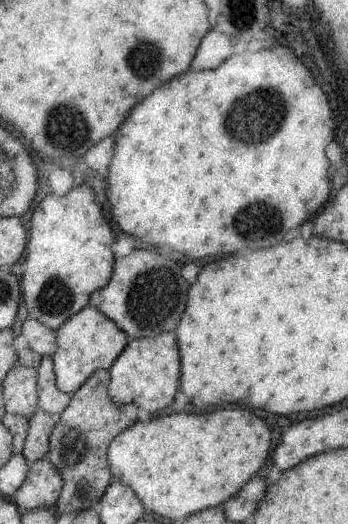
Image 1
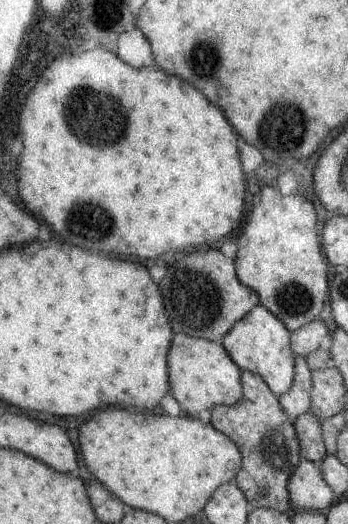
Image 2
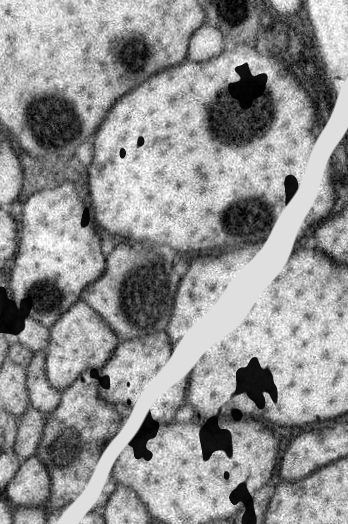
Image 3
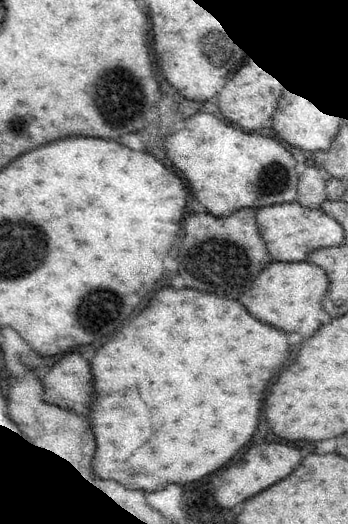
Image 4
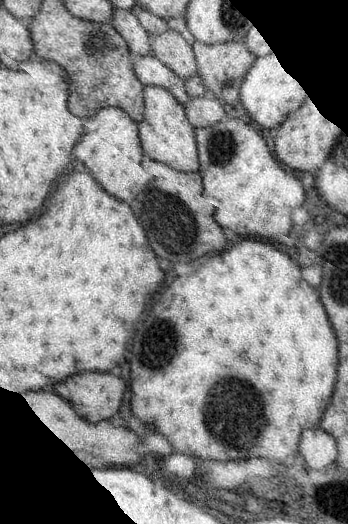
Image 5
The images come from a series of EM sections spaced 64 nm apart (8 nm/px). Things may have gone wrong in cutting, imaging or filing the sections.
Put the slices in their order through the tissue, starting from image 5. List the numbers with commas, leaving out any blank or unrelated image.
5, 4, 3, 2, 1

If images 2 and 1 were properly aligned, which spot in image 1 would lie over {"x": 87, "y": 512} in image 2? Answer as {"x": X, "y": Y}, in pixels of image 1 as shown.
{"x": 260, "y": 512}

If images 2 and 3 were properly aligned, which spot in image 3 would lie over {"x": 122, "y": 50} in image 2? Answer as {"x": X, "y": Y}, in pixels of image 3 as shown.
{"x": 218, "y": 45}

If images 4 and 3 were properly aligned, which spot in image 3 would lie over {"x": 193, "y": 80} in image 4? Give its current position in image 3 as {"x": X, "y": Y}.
{"x": 0, "y": 177}

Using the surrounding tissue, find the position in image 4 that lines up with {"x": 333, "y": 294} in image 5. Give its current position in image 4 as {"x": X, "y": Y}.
{"x": 114, "y": 126}

